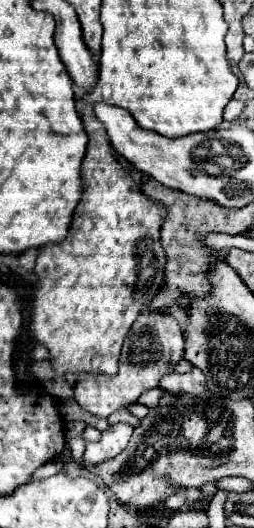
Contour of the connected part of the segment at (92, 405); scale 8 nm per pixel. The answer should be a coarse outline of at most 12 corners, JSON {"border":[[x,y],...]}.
{"border":[[141,313],[119,373],[79,375],[95,417],[137,405],[183,359],[171,315]]}

